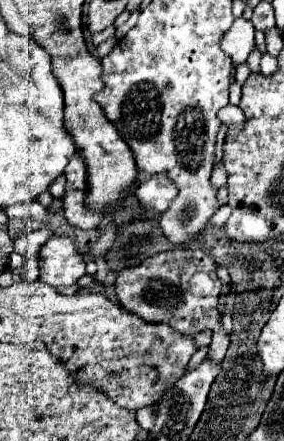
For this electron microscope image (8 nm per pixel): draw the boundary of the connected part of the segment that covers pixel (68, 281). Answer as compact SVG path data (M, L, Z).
M53 235L39 251L39 281L51 287L71 287L85 275L85 261L69 237Z

